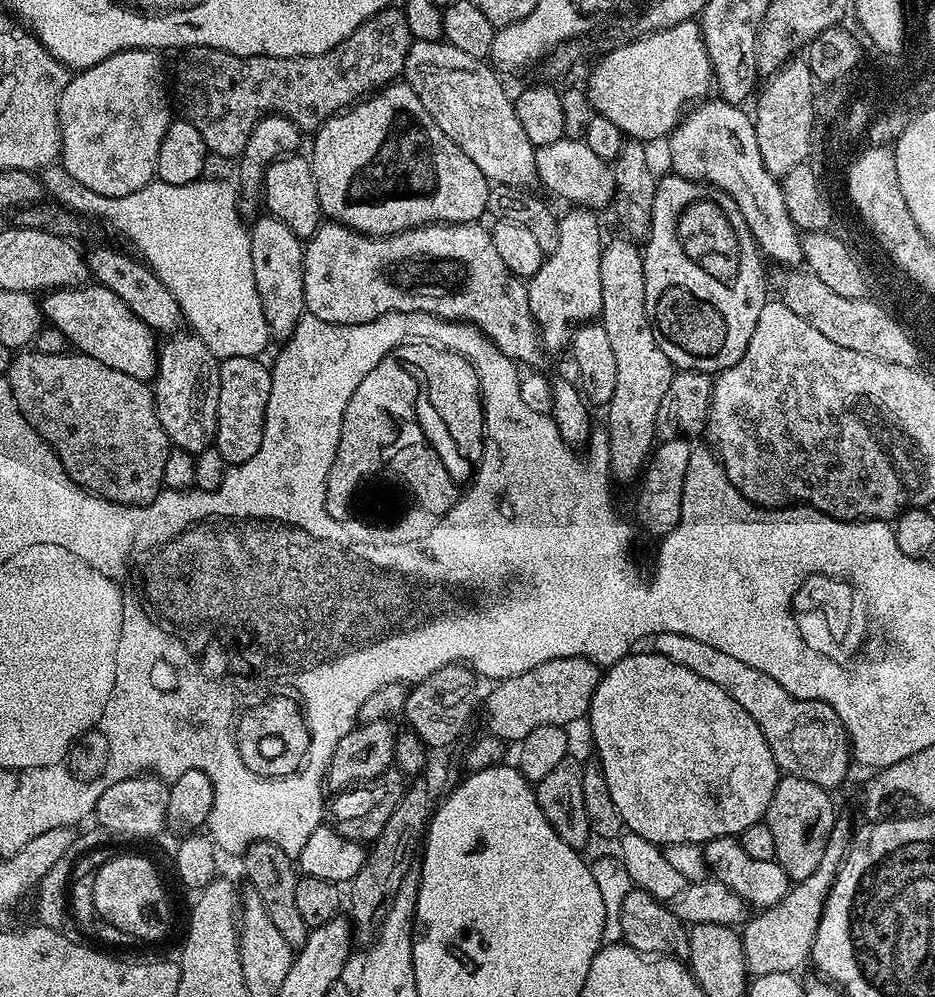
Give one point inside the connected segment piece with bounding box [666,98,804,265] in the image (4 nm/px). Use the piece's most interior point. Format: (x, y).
(715, 144)

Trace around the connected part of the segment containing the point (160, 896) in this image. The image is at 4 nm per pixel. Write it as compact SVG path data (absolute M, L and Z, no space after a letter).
M116 856L92 876L96 915L139 940L160 940L168 928L168 896L156 868L144 856Z

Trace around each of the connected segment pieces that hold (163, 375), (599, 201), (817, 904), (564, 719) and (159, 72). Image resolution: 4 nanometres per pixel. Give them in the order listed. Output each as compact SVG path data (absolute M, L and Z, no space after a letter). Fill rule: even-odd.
M172 334L159 345L154 377L158 422L168 436L169 445L193 454L216 443L220 361L195 334Z
M565 138L558 142L550 142L550 146L542 146L536 150L536 179L548 192L553 192L556 196L561 196L567 203L572 206L581 208L590 208L593 210L601 210L613 203L616 198L616 183L614 182L614 174L612 173L611 163L602 158L598 158L598 154L594 154L594 150L590 150L590 146L586 146L583 139Z
M844 818L837 819L830 830L826 850L822 850L822 862L810 874L810 878L795 881L788 893L774 906L761 908L756 917L749 919L740 932L742 950L746 958L749 977L764 974L799 973L799 968L809 963L812 955L812 943L816 937L818 922L824 913L824 903L836 881L838 870L852 846L854 827Z
M575 656L554 658L554 662L542 662L542 666L526 670L526 674L501 680L484 704L488 711L484 716L487 731L498 740L519 742L530 734L530 730L538 730L538 726L569 726L575 720L583 721L601 675L601 665Z
M131 48L125 52L119 52L94 66L77 71L69 79L66 90L62 90L62 98L60 99L60 160L64 169L70 174L74 174L74 178L78 178L78 182L82 182L82 186L90 186L90 190L98 190L98 194L121 196L122 194L134 194L134 190L142 190L142 186L152 183L156 175L158 146L170 123L170 115L168 116L170 96L169 93L168 96L164 93L164 64L160 61L160 56L159 51L151 48Z

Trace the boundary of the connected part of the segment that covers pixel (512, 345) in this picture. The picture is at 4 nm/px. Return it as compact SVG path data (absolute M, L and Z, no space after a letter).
M480 222L471 224L425 224L423 228L411 228L393 236L363 236L361 232L347 228L344 224L321 223L317 232L313 236L307 237L304 244L304 307L307 315L317 316L322 318L322 322L330 322L331 324L365 324L382 314L390 314L391 312L425 312L431 316L440 316L444 320L472 324L477 330L484 333L487 340L494 342L494 346L498 346L498 350L502 350L502 354L506 354L511 360L515 360L517 365L539 365L536 363L543 356L546 356L546 352L540 343L540 328L530 310L527 283L510 270L506 270L506 262L502 262L498 249L494 246L491 231L487 227L483 228L482 225L483 223Z

